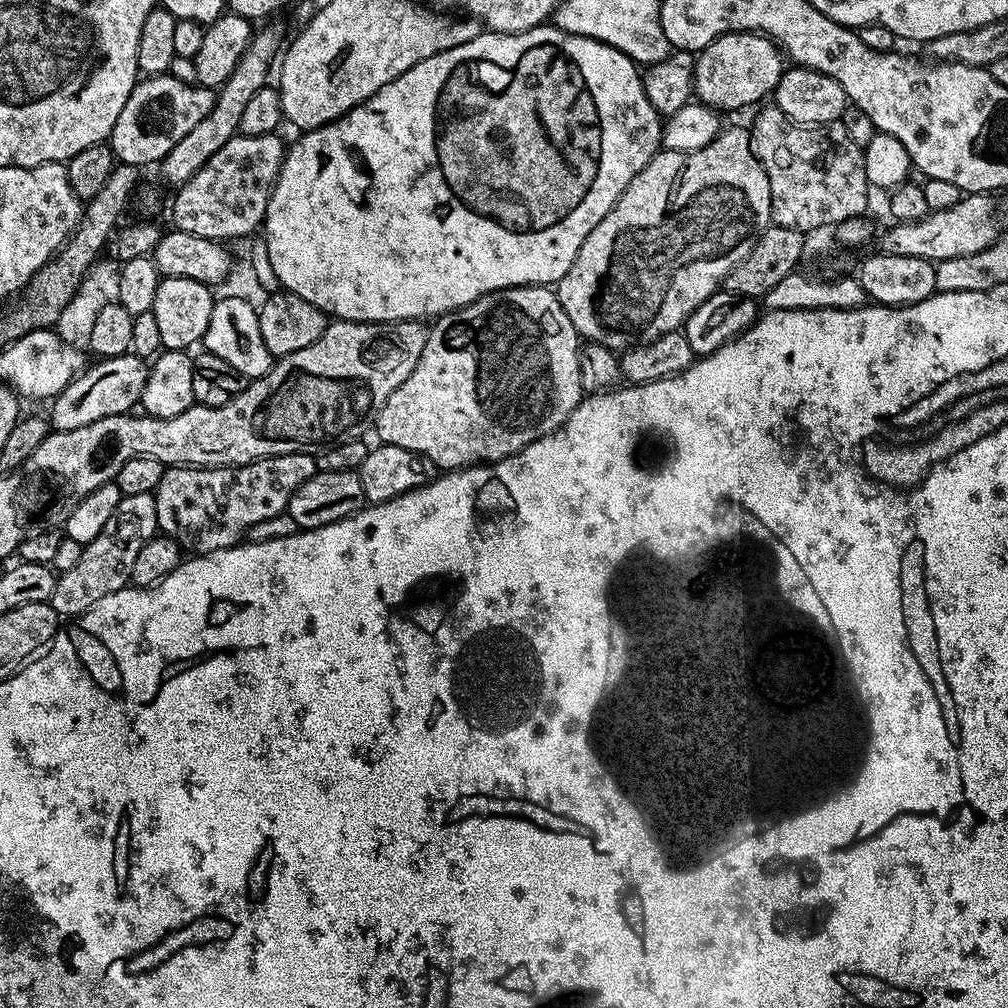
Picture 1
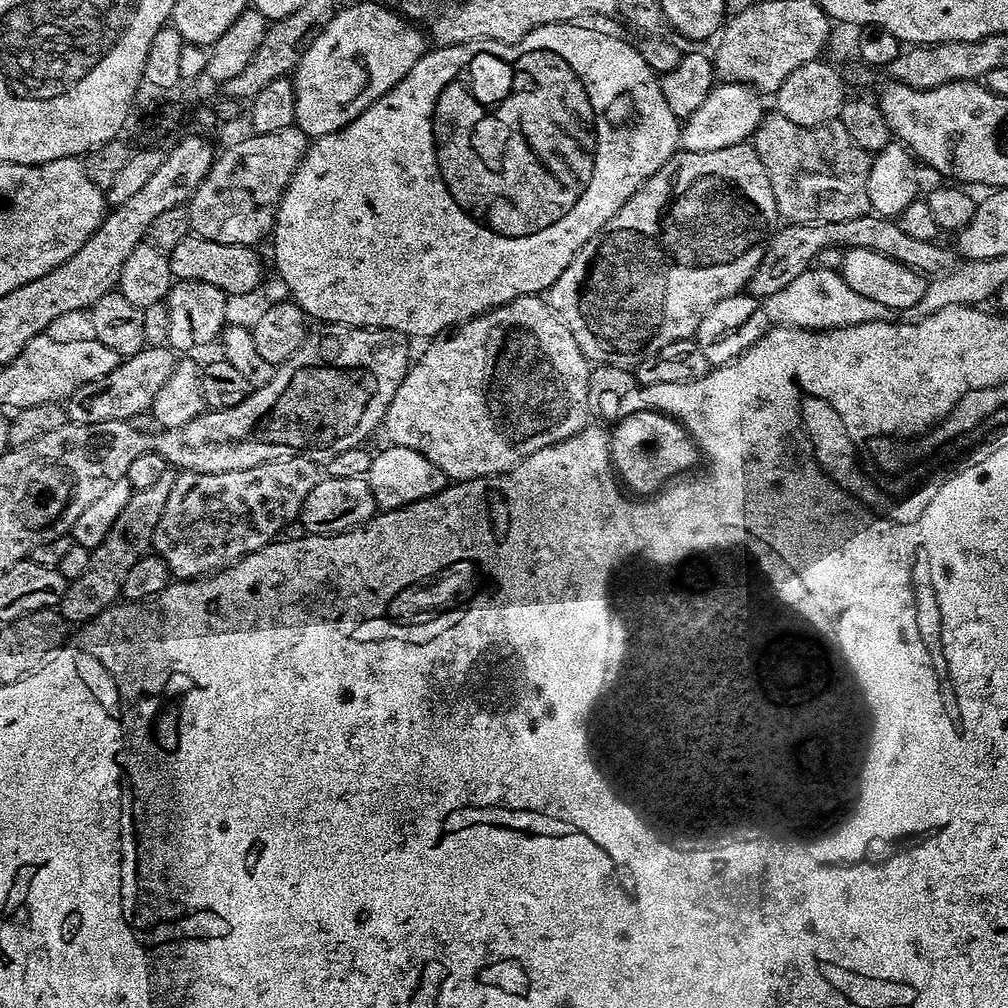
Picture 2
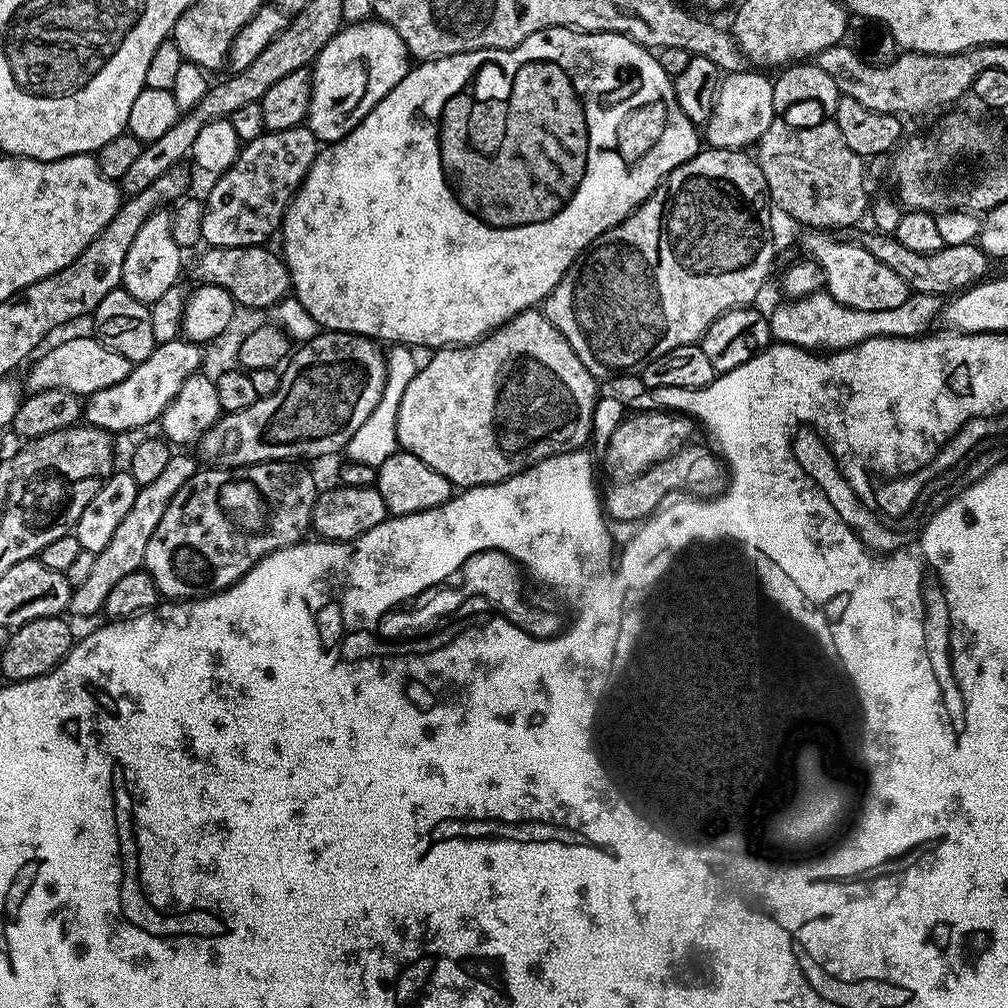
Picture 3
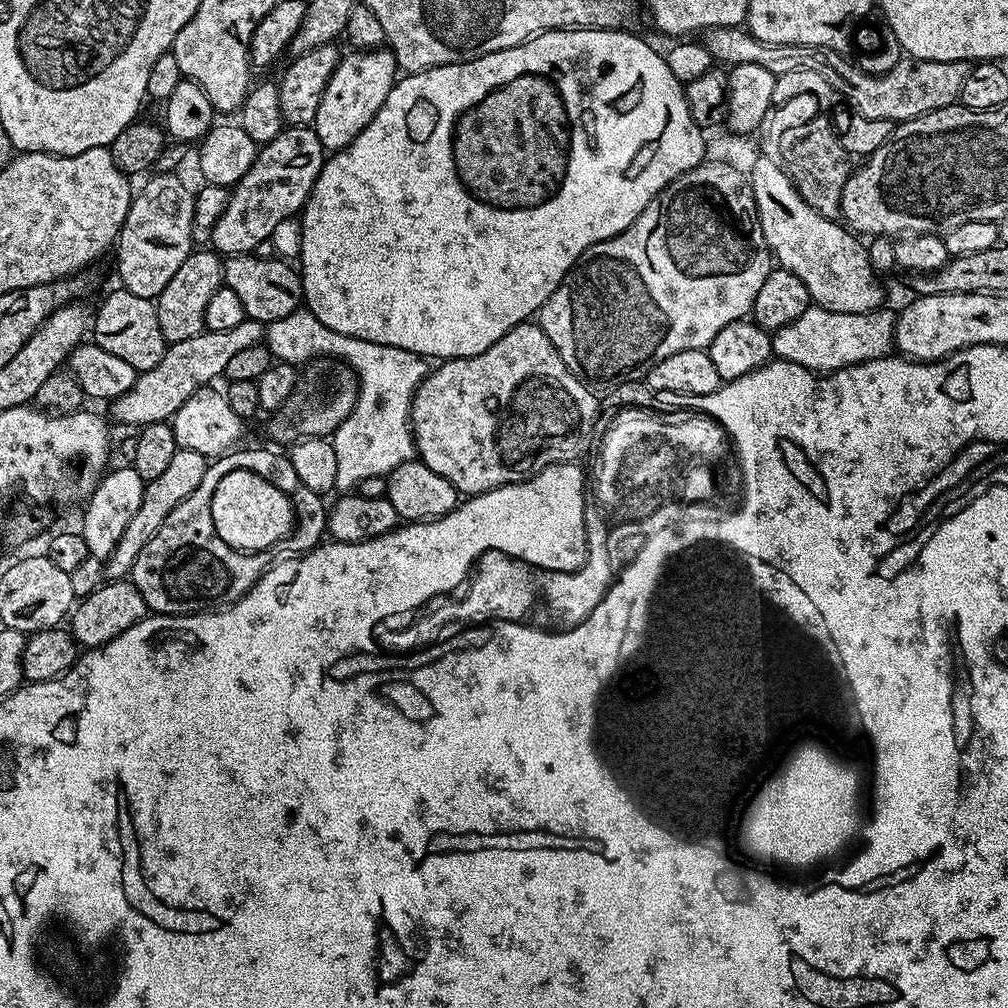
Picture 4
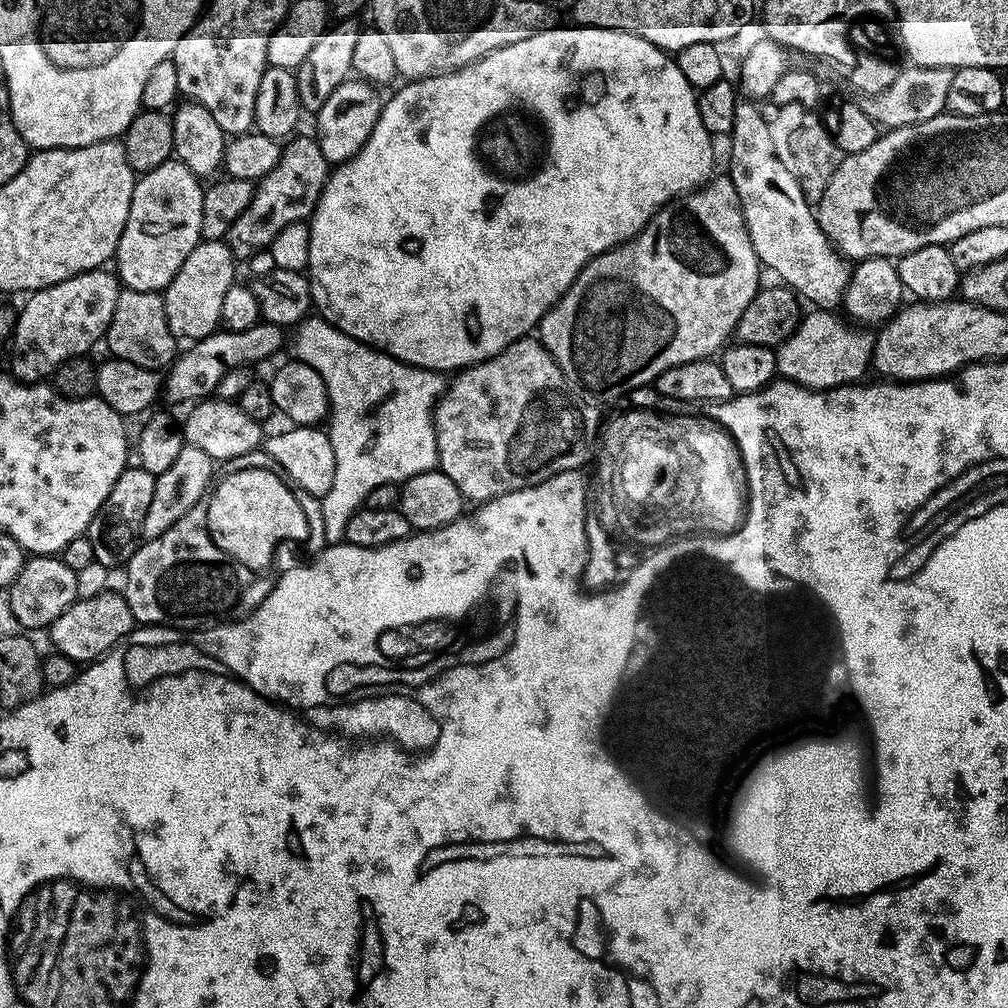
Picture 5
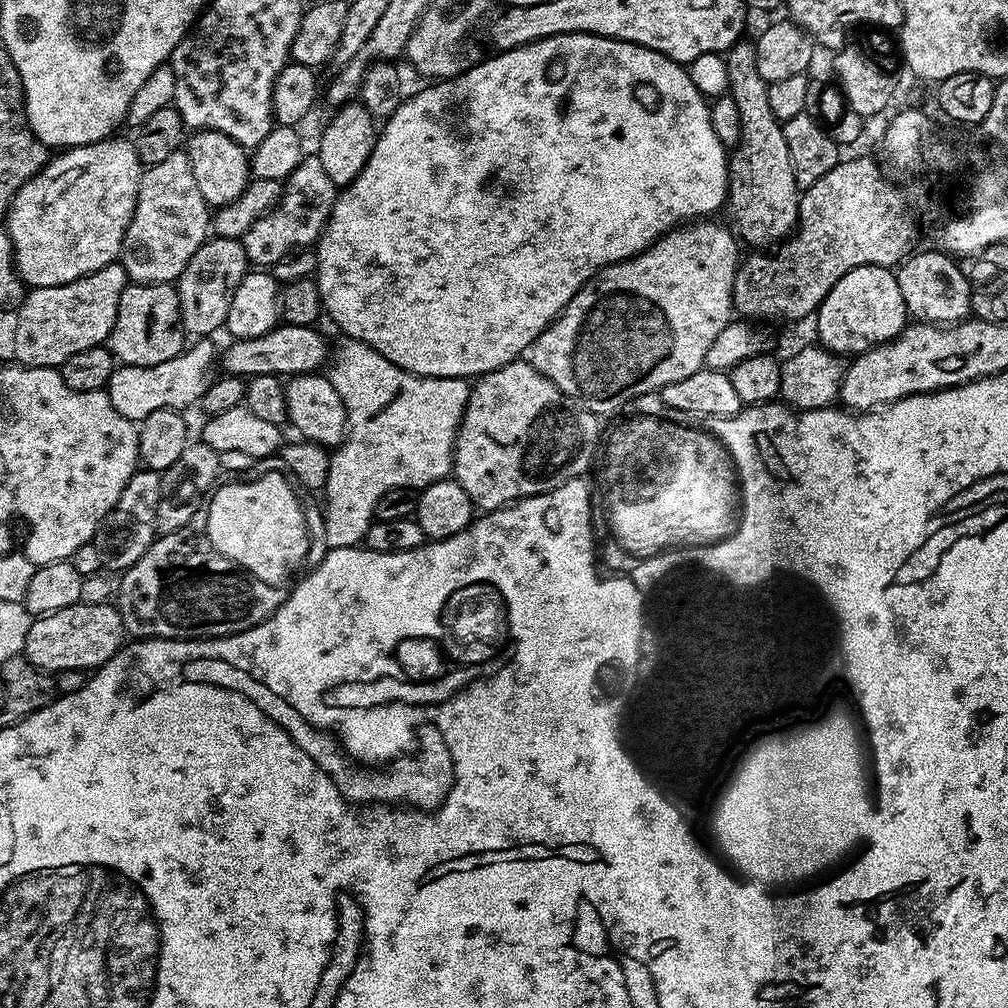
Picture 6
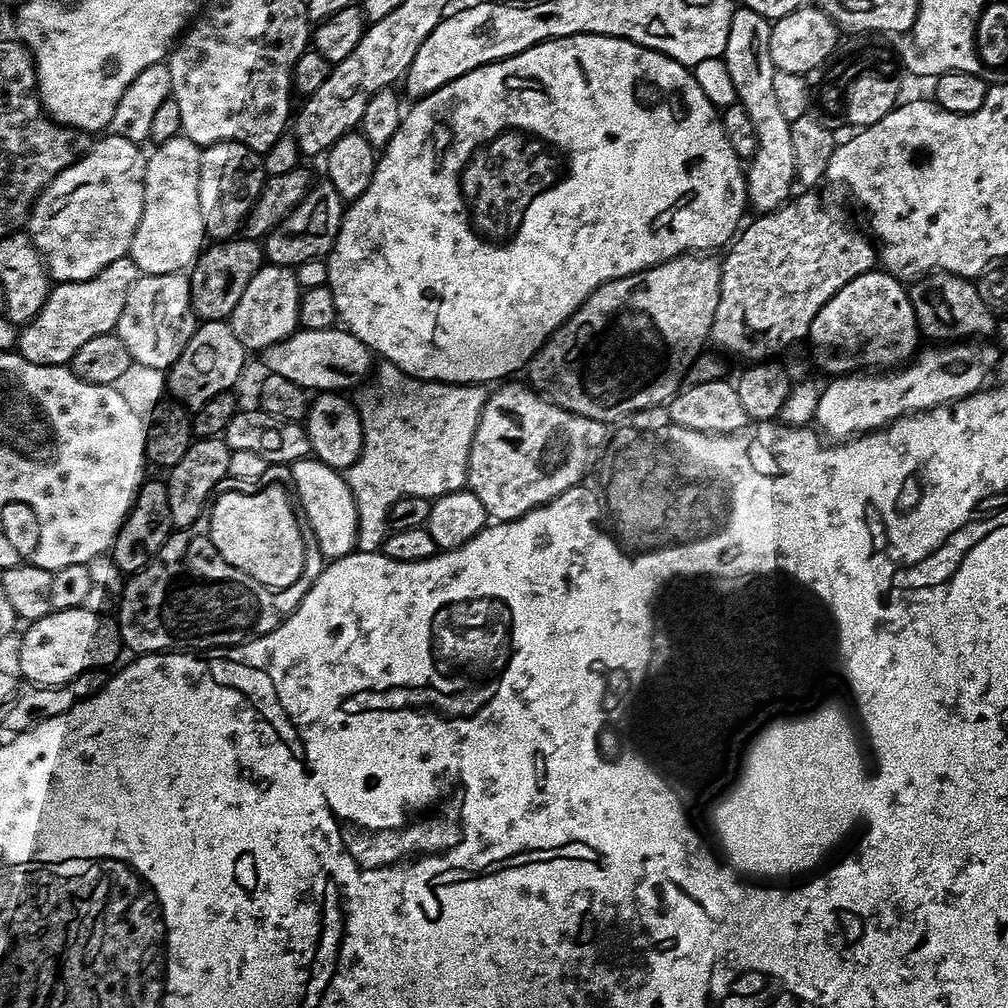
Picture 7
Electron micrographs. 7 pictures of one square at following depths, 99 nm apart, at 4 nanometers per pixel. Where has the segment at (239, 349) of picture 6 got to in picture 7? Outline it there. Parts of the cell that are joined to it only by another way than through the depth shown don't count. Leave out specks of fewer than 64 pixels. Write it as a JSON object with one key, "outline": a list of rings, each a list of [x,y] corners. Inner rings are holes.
{"outline":[[[343,326],[326,330],[297,327],[282,342],[274,342],[274,346],[263,349],[262,356],[268,372],[282,374],[282,378],[290,378],[290,382],[298,382],[298,386],[316,394],[355,389],[369,379],[374,368],[373,352]]]}

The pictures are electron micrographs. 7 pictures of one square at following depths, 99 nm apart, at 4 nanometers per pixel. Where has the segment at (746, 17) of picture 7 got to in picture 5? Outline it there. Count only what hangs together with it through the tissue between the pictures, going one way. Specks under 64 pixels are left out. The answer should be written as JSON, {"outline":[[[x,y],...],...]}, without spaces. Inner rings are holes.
{"outline":[[[752,102],[737,103],[734,110],[734,126],[730,133],[732,140],[732,169],[730,175],[734,182],[734,190],[738,190],[738,198],[742,202],[742,214],[746,222],[746,230],[750,234],[750,242],[758,254],[761,265],[768,268],[788,288],[800,298],[808,299],[812,306],[820,310],[836,310],[844,303],[844,291],[852,281],[852,268],[849,261],[836,251],[828,236],[816,221],[813,205],[802,194],[794,174],[780,161],[778,136],[772,133],[768,120],[759,112]]]}

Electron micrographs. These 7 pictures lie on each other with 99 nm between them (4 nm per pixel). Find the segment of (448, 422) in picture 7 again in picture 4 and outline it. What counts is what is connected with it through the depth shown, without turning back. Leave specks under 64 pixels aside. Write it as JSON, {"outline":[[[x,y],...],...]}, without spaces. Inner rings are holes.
{"outline":[[[307,310],[286,314],[286,318],[278,318],[278,322],[267,325],[266,347],[282,364],[307,366],[317,358],[343,358],[348,367],[356,373],[358,391],[354,410],[337,426],[336,431],[330,437],[337,459],[335,485],[337,489],[355,489],[360,480],[371,476],[387,477],[388,473],[416,456],[416,441],[412,439],[412,399],[417,386],[422,383],[430,371],[429,361],[425,357],[414,354],[410,350],[382,346],[374,342],[366,342],[362,338],[350,338],[346,334],[338,334],[330,330],[330,326],[322,326],[322,322],[318,322],[318,318],[314,318],[314,314]]]}

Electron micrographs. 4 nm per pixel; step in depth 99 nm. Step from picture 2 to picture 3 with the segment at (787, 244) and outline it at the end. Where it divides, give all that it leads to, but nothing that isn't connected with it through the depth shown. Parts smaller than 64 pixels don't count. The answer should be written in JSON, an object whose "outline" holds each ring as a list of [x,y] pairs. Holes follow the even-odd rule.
{"outline":[[[875,230],[869,232],[869,236],[863,237],[862,240],[864,248],[870,250],[870,254],[878,258],[878,262],[890,266],[890,270],[894,270],[894,274],[898,274],[898,278],[902,278],[902,282],[906,282],[906,286],[912,292],[948,298],[953,294],[963,292],[964,289],[974,284],[979,284],[989,275],[990,257],[983,252],[979,243],[973,242],[962,246],[945,244],[944,247],[933,252],[919,252],[898,242],[895,235]]]}

